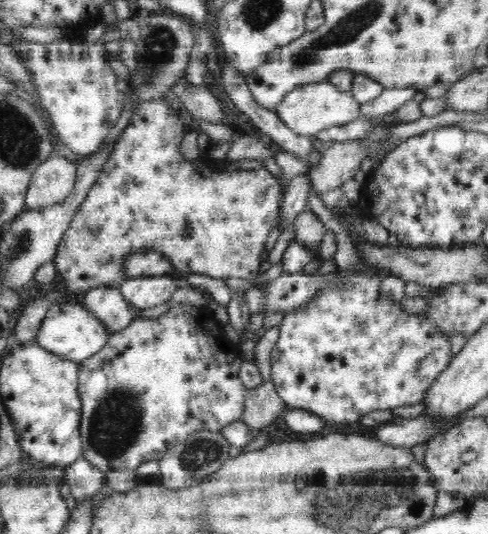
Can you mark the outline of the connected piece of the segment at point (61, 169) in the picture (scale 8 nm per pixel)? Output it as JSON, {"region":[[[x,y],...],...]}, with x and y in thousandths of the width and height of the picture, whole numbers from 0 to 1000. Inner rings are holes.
{"region":[[[100,290],[68,320],[53,356],[53,391],[88,393],[129,380],[152,356],[156,326],[158,309],[141,296]]]}

